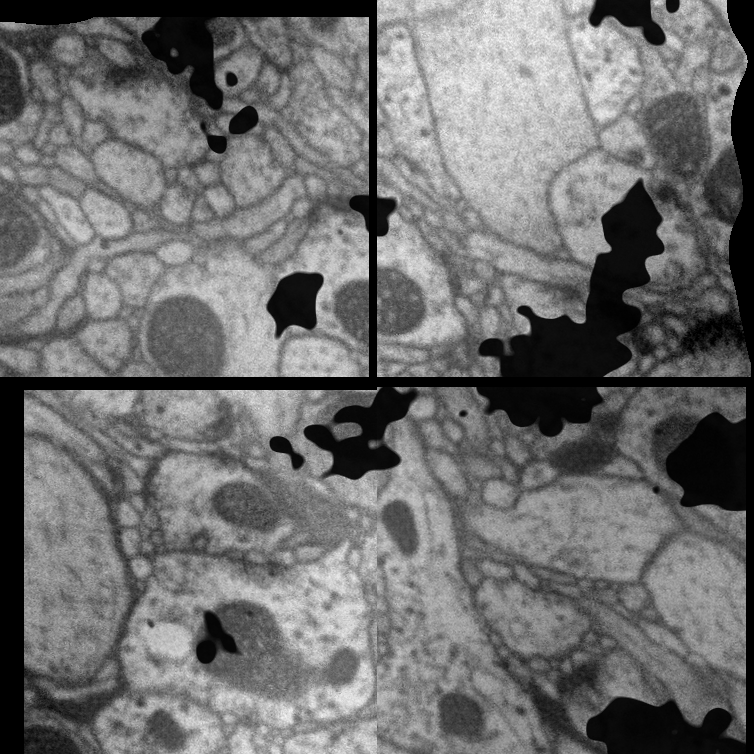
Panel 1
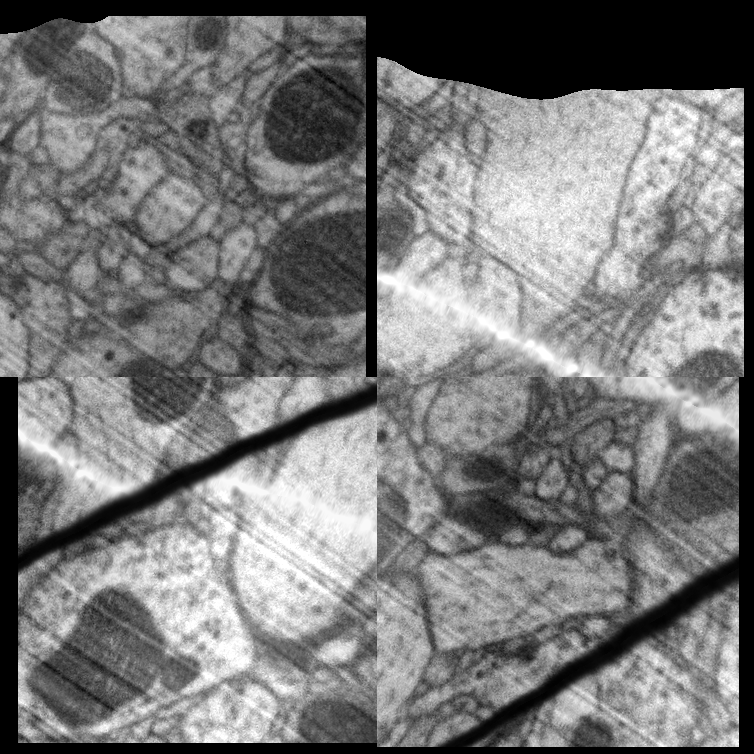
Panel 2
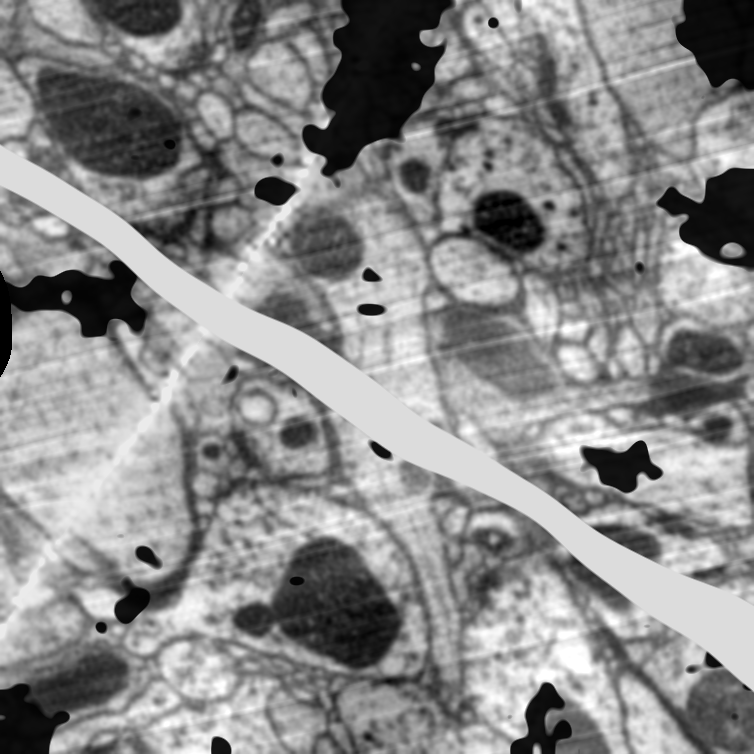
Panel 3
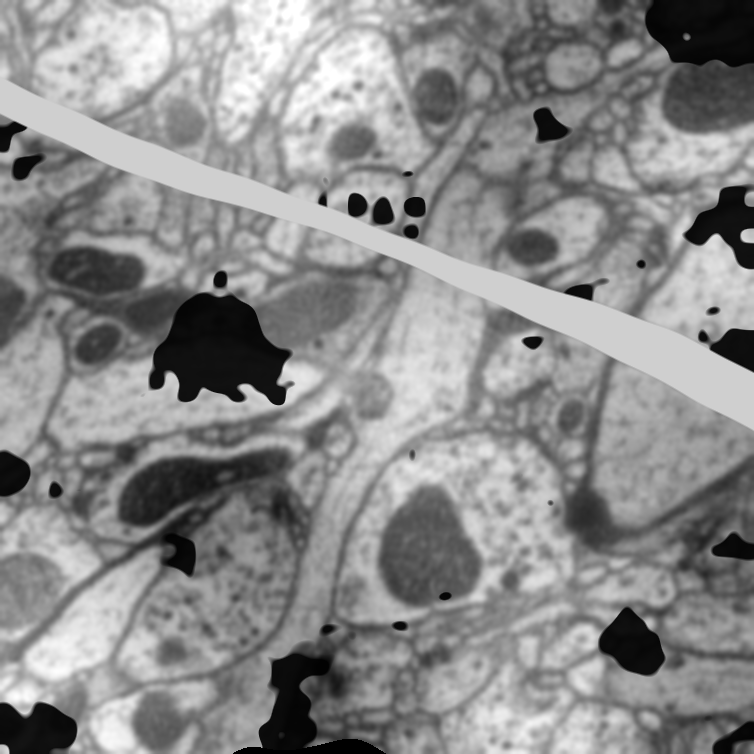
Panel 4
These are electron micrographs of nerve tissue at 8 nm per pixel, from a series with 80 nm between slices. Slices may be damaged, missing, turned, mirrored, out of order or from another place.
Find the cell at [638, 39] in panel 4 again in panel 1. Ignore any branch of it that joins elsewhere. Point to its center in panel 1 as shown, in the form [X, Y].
[66, 209]

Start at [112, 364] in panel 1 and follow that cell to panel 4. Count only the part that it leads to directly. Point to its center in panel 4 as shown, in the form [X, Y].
[575, 168]

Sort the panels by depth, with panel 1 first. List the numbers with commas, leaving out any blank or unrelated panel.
1, 2, 3, 4

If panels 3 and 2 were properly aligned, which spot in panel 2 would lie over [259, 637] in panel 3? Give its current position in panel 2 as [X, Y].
[175, 690]

